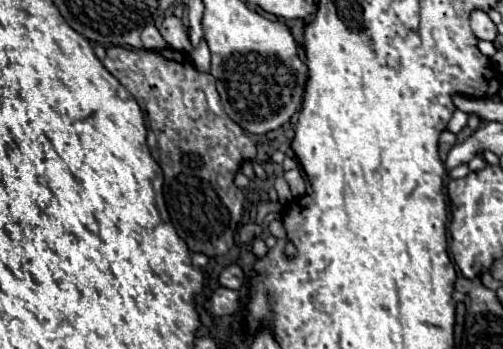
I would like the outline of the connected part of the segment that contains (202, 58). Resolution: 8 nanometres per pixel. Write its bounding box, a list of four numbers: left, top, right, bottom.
[190,39,210,73]

